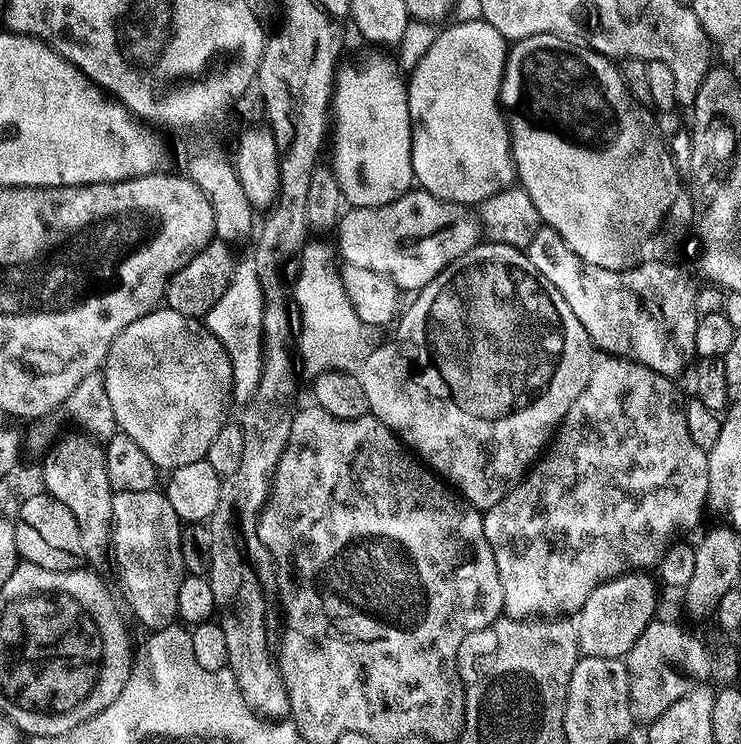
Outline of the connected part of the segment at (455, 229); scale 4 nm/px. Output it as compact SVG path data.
M409 190L394 202L377 208L349 207L334 229L335 247L344 264L362 266L362 270L390 278L390 282L394 282L394 286L405 293L415 294L427 286L441 270L450 266L450 262L462 258L462 254L466 254L466 250L473 248L481 239L482 230L477 217L468 216L468 212L465 205L439 200L434 194L423 190Z

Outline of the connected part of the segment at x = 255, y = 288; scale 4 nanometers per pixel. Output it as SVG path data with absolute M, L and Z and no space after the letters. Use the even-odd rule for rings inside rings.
M255 274L233 275L226 294L214 302L214 306L202 317L203 323L222 342L232 363L232 386L235 395L251 397L260 380L260 357L262 355L261 316L264 313L264 295Z

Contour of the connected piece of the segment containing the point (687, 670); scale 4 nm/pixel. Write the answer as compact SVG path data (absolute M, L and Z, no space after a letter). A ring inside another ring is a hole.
M653 618L638 634L638 642L628 652L626 663L628 665L628 706L637 721L651 722L663 714L669 706L674 706L682 694L689 692L701 679L700 671L705 671L706 644L695 640L690 633L671 624L668 620Z

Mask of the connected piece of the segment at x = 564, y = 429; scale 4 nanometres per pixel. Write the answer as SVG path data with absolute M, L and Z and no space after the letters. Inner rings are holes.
M611 354L605 355L603 358L597 359L593 363L589 371L589 381L586 382L586 388L582 390L582 394L578 394L578 398L574 398L574 406L570 406L570 410L564 415L563 420L560 421L558 427L555 429L554 435L547 448L544 449L539 460L524 473L523 480L519 480L511 490L506 494L506 498L502 498L502 502L498 502L498 506L487 509L483 513L484 529L486 530L486 542L490 542L490 550L494 554L494 562L498 566L498 578L502 581L502 598L504 599L503 615L509 620L530 620L533 618L572 618L579 612L580 607L586 602L586 598L590 598L590 594L594 590L598 590L598 586L602 586L606 581L613 580L619 576L625 575L637 570L652 570L659 565L660 560L664 556L668 545L673 543L676 531L680 527L688 528L691 524L696 523L700 514L706 510L708 503L708 453L703 452L694 443L694 438L690 438L690 430L686 430L686 404L682 399L680 401L680 392L675 388L673 381L667 376L658 374L654 370L650 370L646 366L639 364L637 360L629 360L613 356Z

